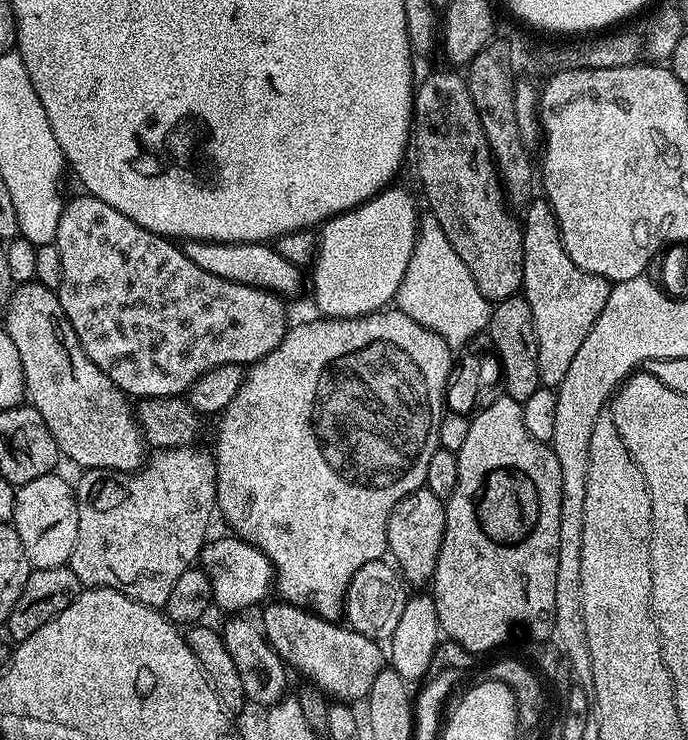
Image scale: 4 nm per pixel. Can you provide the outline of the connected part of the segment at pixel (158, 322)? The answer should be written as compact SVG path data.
M79 194L73 200L69 199L62 210L62 218L58 218L58 234L54 243L58 246L58 254L62 254L62 282L58 289L58 295L62 302L62 310L66 310L66 318L70 326L74 326L74 334L82 342L82 350L102 370L110 382L114 384L125 396L129 398L159 398L161 396L183 397L198 378L202 378L210 370L227 364L243 364L251 366L257 360L261 360L270 350L282 342L285 332L290 327L288 312L284 309L285 301L274 292L268 292L264 288L251 288L242 286L238 282L226 282L226 278L214 278L214 274L206 274L199 266L194 266L190 258L186 258L183 247L177 246L171 239L154 234L126 218L114 206L106 206L98 198L87 194Z

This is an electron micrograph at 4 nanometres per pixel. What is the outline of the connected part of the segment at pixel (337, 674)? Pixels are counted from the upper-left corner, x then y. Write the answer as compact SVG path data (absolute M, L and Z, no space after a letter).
M268 602L258 619L268 645L293 673L301 672L307 683L336 702L357 702L367 697L374 678L386 667L386 652L377 641L352 627L333 622L296 604Z

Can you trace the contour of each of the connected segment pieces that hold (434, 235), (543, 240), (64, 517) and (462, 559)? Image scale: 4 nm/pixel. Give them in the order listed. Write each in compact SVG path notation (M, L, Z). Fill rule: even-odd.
M430 214L419 217L414 250L410 254L402 286L396 291L394 304L414 318L414 322L437 332L453 350L463 349L487 329L493 309L482 290L478 290L478 282L474 282L474 274L470 274L466 262L462 262L454 246L450 246L446 230L442 230L442 226L438 226L438 218Z
M544 198L533 199L527 207L528 214L522 218L524 234L524 287L522 295L530 302L530 314L534 314L534 330L538 338L538 374L543 387L557 389L566 378L566 370L570 370L570 362L574 362L574 354L586 342L586 334L594 330L594 322L598 322L598 314L602 314L602 306L606 306L606 298L610 298L612 284L598 274L590 274L574 262L570 262L570 254L562 246L560 224L556 221L554 210Z
M55 474L34 478L34 482L26 482L16 489L16 505L11 523L16 529L18 538L22 538L22 550L26 550L26 558L33 568L62 568L72 559L74 542L78 538L78 506L73 485L62 481Z
M503 394L497 400L489 399L471 417L466 430L466 442L462 450L455 452L458 458L458 486L446 502L446 526L442 546L438 554L436 569L430 581L430 595L438 610L440 631L445 637L457 640L468 652L488 652L499 644L507 642L511 636L525 636L528 642L547 641L553 635L554 622L554 582L558 582L558 534L560 533L560 515L562 514L562 466L545 441L530 438L530 430L522 422L522 404Z

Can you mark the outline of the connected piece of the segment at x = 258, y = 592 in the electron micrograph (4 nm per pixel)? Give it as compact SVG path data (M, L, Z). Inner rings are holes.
M227 534L228 536L220 536L209 539L205 543L204 549L200 551L200 558L198 561L199 567L203 568L206 578L212 587L212 602L218 609L225 608L228 614L240 614L243 608L252 608L256 603L269 599L268 591L271 593L274 588L274 573L272 570L272 561L269 560L266 554L262 554L262 550L254 544L248 544L241 540L235 534Z

